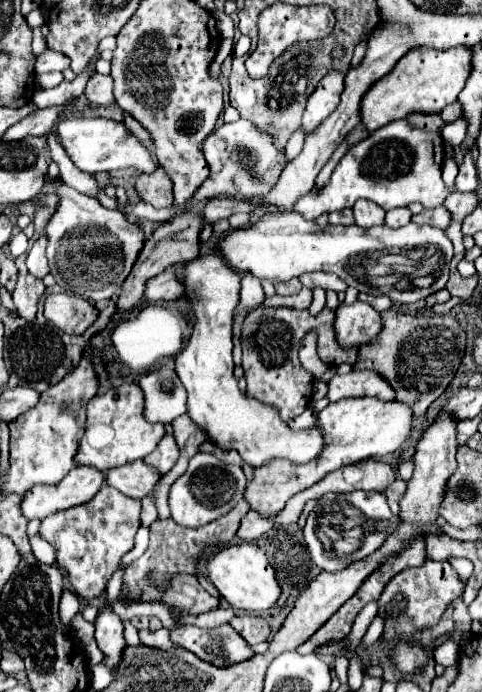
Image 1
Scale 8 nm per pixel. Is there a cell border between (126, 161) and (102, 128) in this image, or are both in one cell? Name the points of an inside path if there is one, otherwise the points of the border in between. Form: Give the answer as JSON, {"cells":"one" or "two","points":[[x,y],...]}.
{"cells":"one","points":[[113,147]]}

